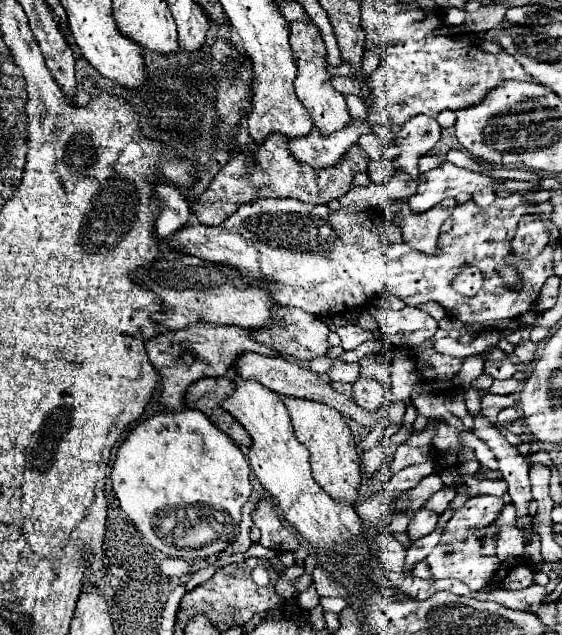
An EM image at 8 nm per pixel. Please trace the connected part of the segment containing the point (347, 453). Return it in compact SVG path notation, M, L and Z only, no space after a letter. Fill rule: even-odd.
M282 398L282 400L290 412L296 438L310 452L312 478L334 500L354 506L354 502L358 500L358 488L360 488L360 458L356 452L356 440L346 420L342 418L342 414L320 402L310 402L300 398Z

